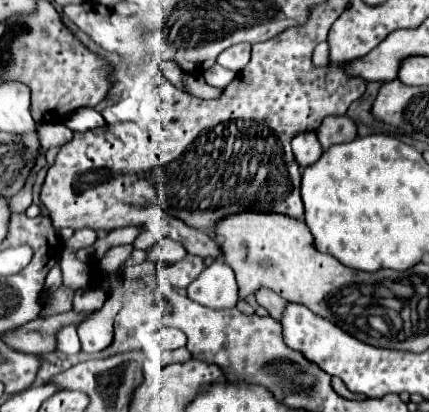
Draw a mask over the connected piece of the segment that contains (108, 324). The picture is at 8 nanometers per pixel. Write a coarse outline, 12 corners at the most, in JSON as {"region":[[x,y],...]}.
{"region":[[122,295],[78,325],[84,353],[100,353],[114,341],[112,323]]}

